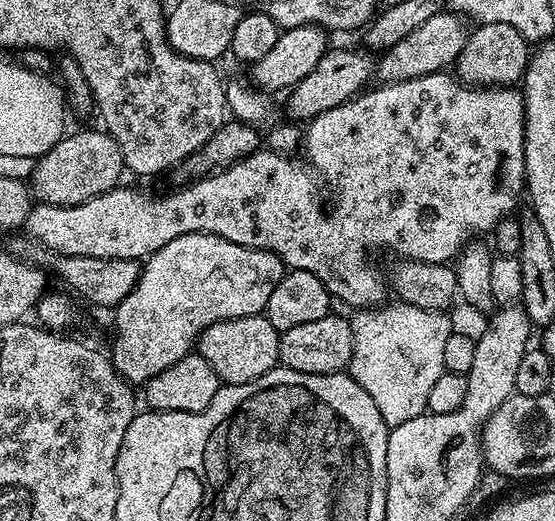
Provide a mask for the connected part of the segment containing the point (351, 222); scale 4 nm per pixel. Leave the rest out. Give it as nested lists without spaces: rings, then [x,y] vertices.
[[[448,71],[427,74],[410,80],[398,80],[385,82],[374,92],[370,90],[358,94],[345,104],[335,106],[323,114],[319,114],[313,120],[308,121],[303,132],[303,153],[309,159],[309,164],[317,172],[296,164],[295,159],[288,155],[281,155],[270,150],[258,150],[250,156],[237,160],[231,166],[222,168],[219,172],[210,172],[207,176],[194,178],[174,192],[165,192],[162,196],[156,196],[153,192],[140,192],[137,188],[125,188],[118,186],[110,192],[104,192],[102,196],[91,198],[82,204],[71,206],[55,206],[54,204],[34,203],[33,209],[27,214],[23,225],[24,235],[31,240],[36,240],[52,252],[58,252],[64,256],[90,256],[91,258],[127,258],[128,260],[144,261],[154,256],[167,242],[175,242],[183,234],[192,232],[206,232],[215,234],[219,238],[227,238],[227,242],[235,242],[239,246],[258,248],[273,252],[280,258],[286,269],[307,270],[307,274],[315,274],[319,282],[328,290],[334,301],[342,300],[350,304],[350,309],[376,308],[386,299],[387,280],[381,277],[381,272],[369,261],[369,252],[376,248],[390,248],[398,252],[398,257],[407,260],[421,260],[423,263],[435,263],[448,265],[456,257],[462,247],[470,240],[480,237],[481,232],[492,233],[500,220],[508,217],[513,212],[512,208],[517,204],[517,195],[526,191],[525,187],[525,99],[520,91],[513,86],[474,86],[465,83],[464,80]]]

